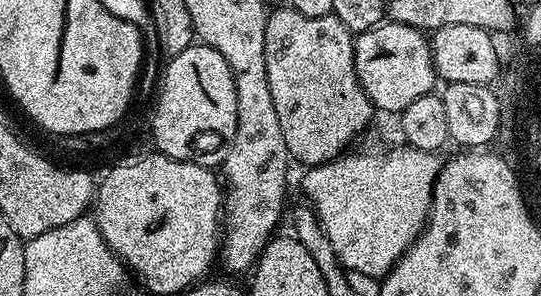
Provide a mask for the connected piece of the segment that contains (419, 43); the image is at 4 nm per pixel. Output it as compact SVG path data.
M393 20L355 37L355 70L372 106L392 115L402 113L413 99L421 99L421 95L432 92L437 85L428 34Z

